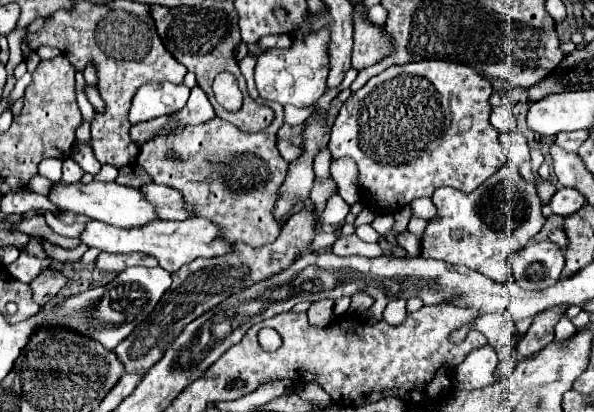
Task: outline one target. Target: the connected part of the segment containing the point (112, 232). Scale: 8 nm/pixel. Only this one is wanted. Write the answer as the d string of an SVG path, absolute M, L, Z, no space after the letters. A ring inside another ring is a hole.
M188 218L182 222L168 222L168 220L152 220L150 224L136 226L136 228L118 228L100 220L90 220L86 222L80 242L98 248L102 252L142 252L148 256L154 256L158 264L168 270L176 272L182 264L188 264L196 258L210 258L210 256L222 256L222 252L230 252L232 244L220 238L220 232L210 220L202 218Z

